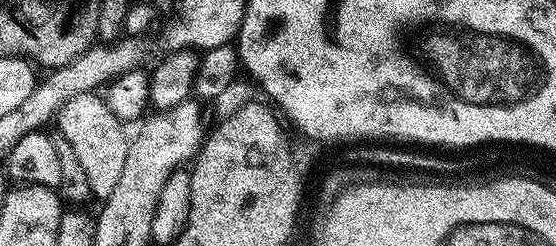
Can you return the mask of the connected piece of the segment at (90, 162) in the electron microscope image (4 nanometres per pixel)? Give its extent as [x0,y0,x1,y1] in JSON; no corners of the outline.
[55,91,129,198]

